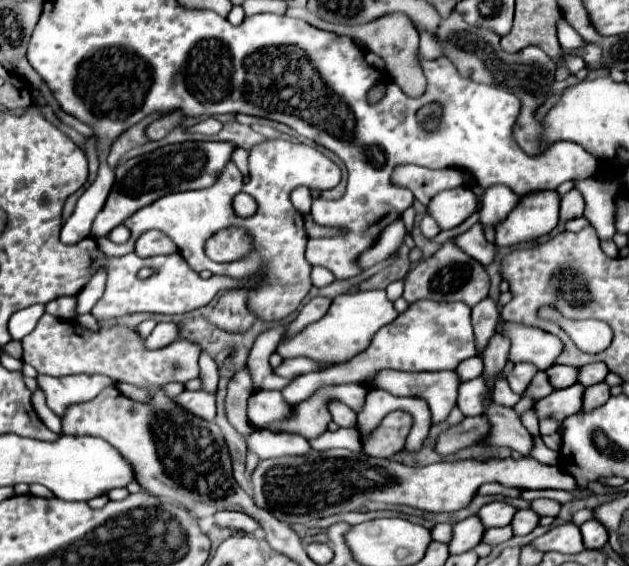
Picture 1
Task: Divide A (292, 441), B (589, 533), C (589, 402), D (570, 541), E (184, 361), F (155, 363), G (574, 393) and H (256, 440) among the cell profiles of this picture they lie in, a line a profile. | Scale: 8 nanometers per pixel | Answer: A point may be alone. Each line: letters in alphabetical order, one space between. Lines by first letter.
A H
B
C
D
E F
G

